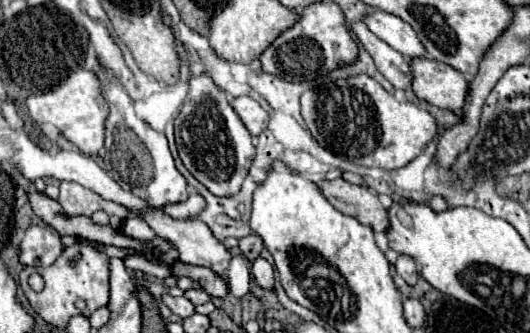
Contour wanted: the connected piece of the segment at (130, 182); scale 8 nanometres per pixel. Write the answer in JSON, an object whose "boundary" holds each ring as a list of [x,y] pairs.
{"boundary":[[[100,64],[98,70],[94,72],[100,80],[100,92],[110,106],[110,112],[108,112],[110,118],[106,118],[106,142],[104,142],[104,148],[106,148],[104,166],[108,168],[110,176],[118,180],[118,184],[124,190],[134,192],[136,196],[142,196],[154,207],[186,201],[188,186],[184,176],[174,166],[166,136],[152,130],[144,120],[136,116],[132,98],[128,96],[126,88],[110,68],[104,68]]]}

